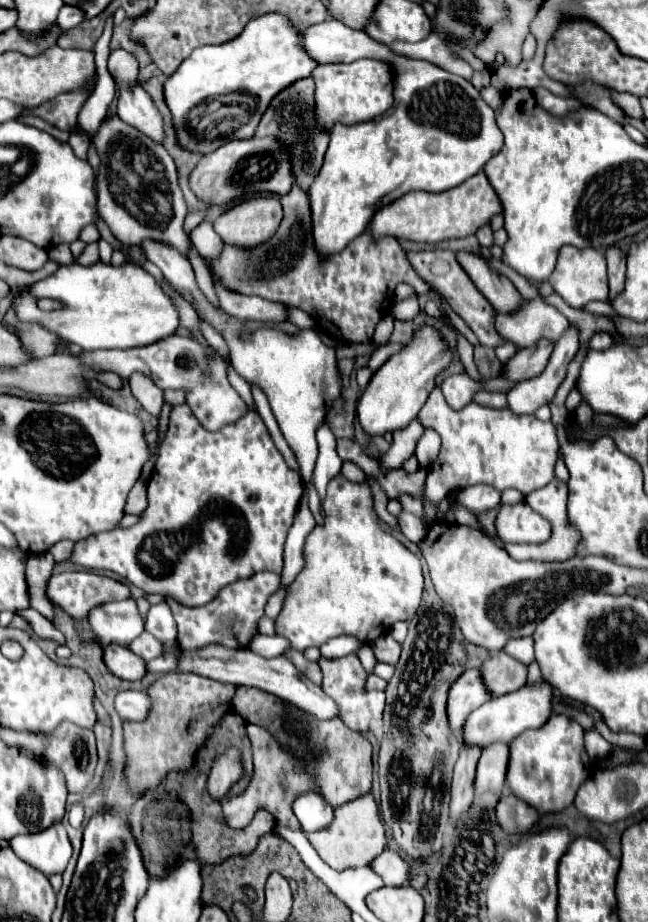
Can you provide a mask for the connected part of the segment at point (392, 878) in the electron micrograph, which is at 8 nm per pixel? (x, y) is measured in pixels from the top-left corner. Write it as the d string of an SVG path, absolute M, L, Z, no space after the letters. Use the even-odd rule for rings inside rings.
M386 848L374 862L372 868L384 878L386 886L404 886L406 882L410 882L412 872L410 872L410 864L394 850Z

